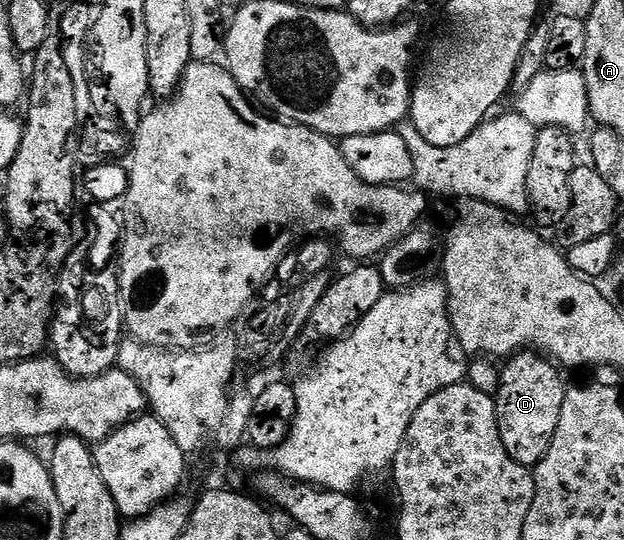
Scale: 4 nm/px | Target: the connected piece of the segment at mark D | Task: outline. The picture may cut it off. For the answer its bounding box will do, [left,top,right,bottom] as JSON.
[495,351,567,467]

